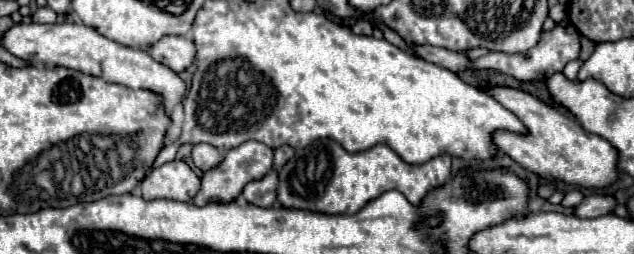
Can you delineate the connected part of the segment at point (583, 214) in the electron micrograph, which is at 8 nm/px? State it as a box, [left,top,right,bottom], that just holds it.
[574,194,616,218]

